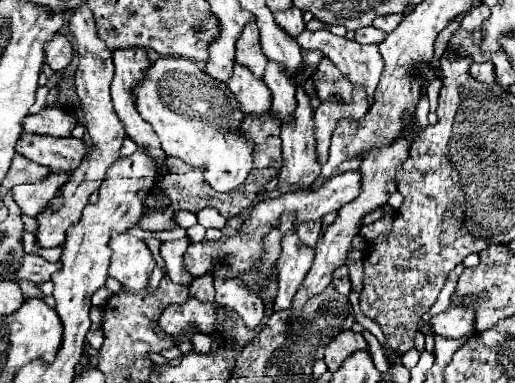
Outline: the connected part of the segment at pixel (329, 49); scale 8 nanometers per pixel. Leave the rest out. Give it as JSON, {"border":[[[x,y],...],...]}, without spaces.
{"border":[[[321,29],[321,31],[305,31],[301,33],[301,37],[297,37],[297,43],[301,45],[301,49],[319,49],[325,53],[325,57],[329,57],[335,67],[353,83],[353,87],[359,87],[365,91],[369,105],[373,105],[373,95],[379,83],[379,77],[383,73],[383,59],[379,55],[377,45],[361,45],[357,41],[347,41],[345,37],[333,37],[329,33],[329,29]]]}

